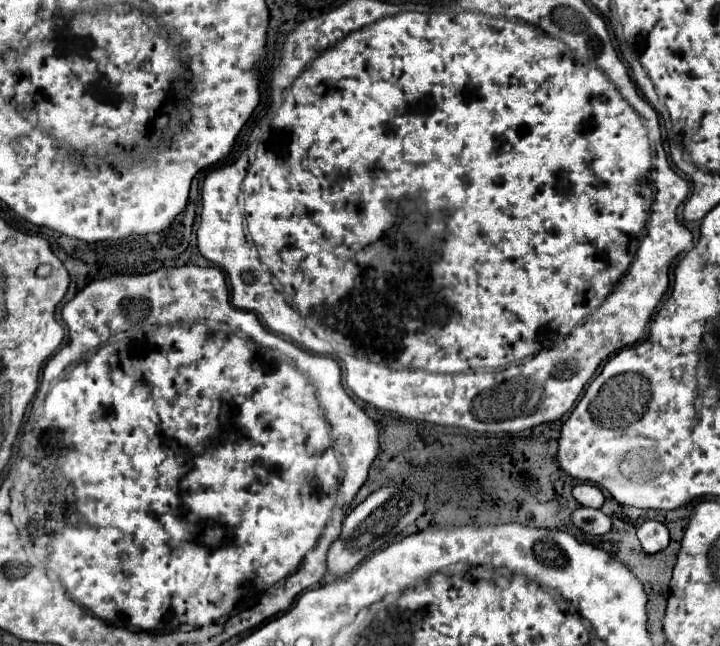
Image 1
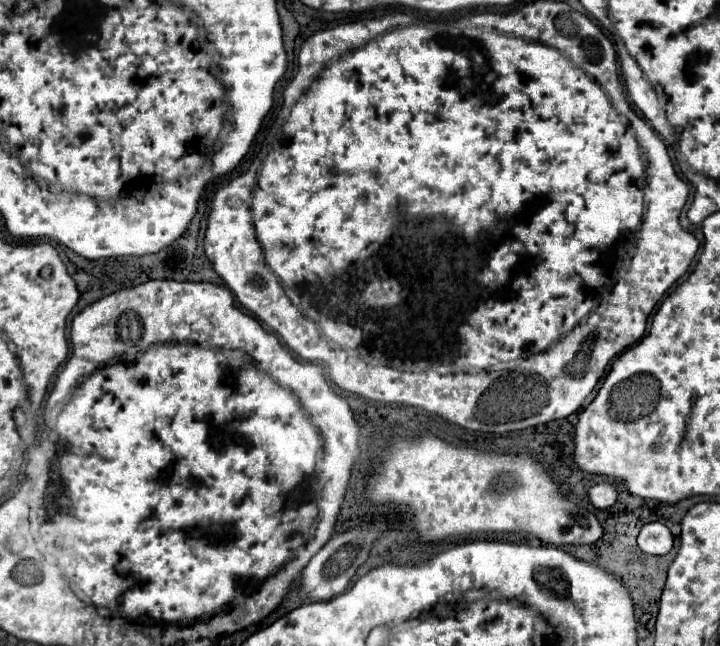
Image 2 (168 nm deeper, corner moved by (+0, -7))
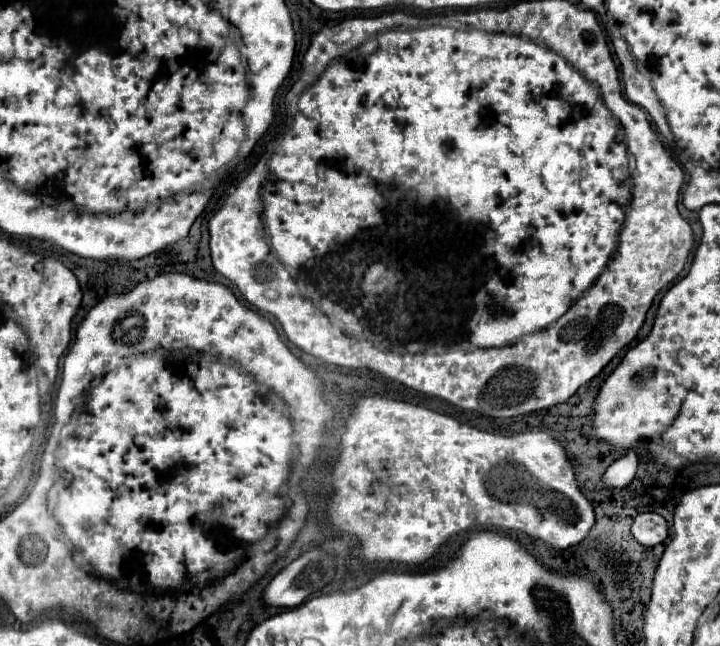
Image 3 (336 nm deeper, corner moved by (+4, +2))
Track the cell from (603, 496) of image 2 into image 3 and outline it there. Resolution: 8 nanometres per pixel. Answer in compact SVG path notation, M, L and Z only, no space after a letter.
M626 451L622 457L618 457L604 473L604 483L608 487L626 487L634 475L636 475L636 469L638 469L638 463L640 463L640 457L636 451Z

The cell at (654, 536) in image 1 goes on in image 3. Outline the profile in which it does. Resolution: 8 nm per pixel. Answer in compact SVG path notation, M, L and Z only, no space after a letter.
M640 513L632 523L632 535L640 545L654 547L666 541L668 523L658 513Z

